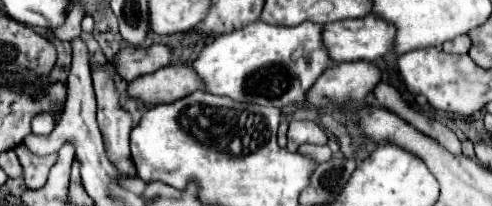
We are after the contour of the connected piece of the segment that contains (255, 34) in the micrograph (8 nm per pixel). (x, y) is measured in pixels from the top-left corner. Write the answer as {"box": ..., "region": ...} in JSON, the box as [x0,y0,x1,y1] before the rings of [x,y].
{"box":[192,21,332,109],"region":[[[256,21],[206,45],[192,61],[192,69],[202,79],[206,91],[214,95],[278,109],[290,105],[304,109],[308,105],[306,91],[332,65],[320,33],[322,25],[308,21],[296,27],[276,27]]]}

